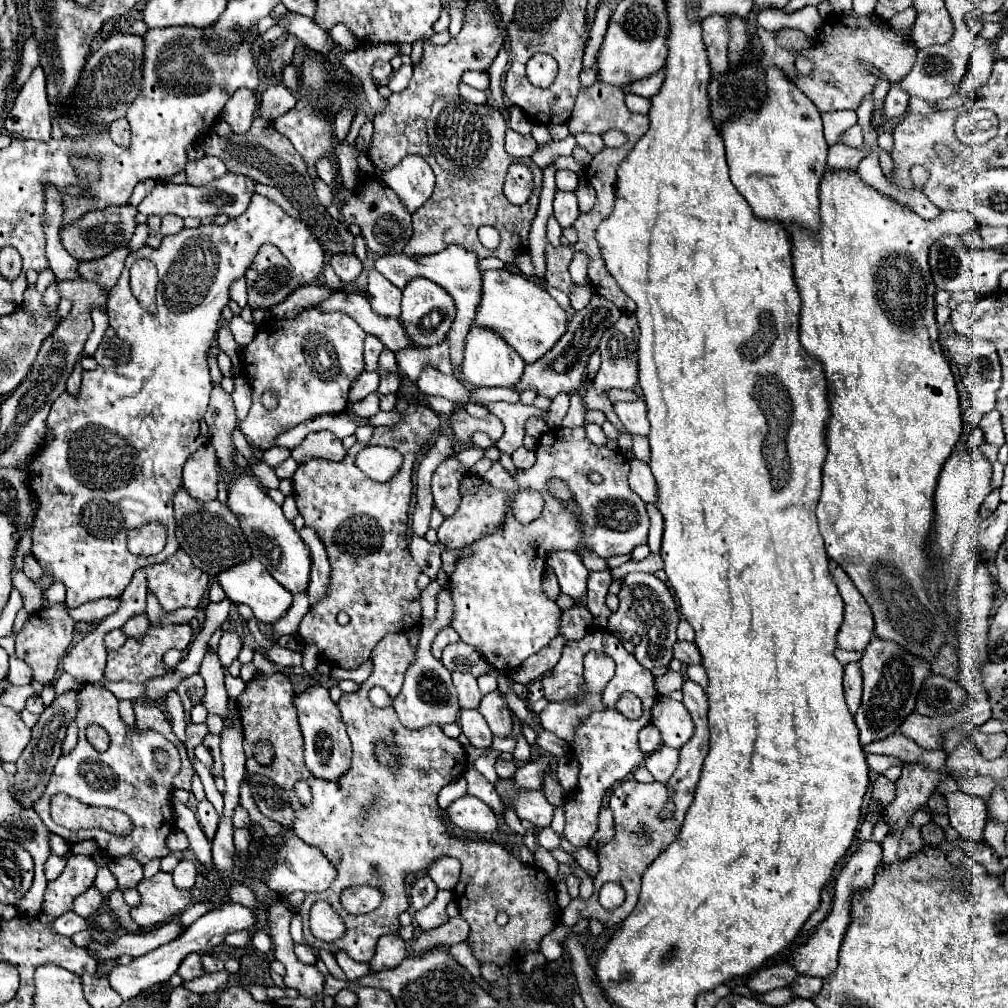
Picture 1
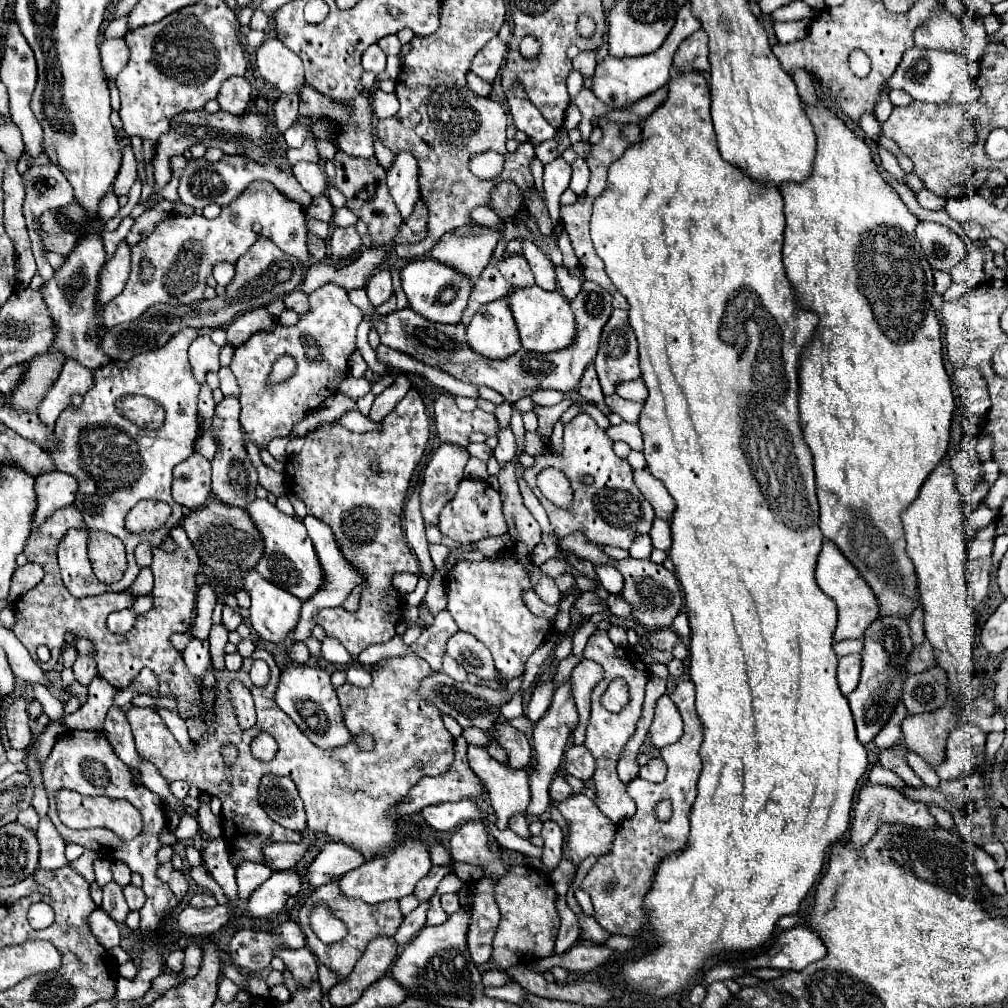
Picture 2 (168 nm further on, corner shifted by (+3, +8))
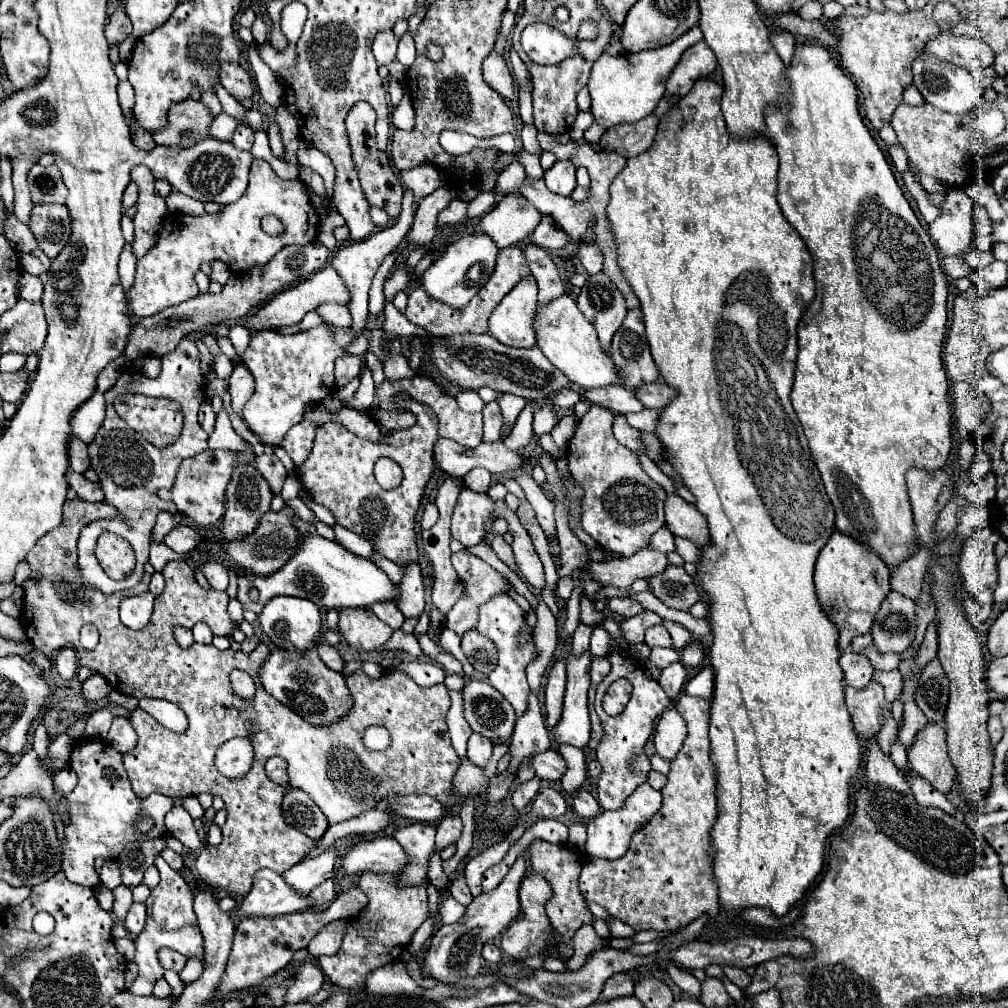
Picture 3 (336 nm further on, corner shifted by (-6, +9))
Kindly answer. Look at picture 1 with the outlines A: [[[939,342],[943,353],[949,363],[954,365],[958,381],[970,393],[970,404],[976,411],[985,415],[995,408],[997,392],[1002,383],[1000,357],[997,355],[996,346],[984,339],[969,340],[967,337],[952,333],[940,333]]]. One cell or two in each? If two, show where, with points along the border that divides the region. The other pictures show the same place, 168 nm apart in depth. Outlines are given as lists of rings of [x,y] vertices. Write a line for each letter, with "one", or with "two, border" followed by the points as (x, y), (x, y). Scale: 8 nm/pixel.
A: one

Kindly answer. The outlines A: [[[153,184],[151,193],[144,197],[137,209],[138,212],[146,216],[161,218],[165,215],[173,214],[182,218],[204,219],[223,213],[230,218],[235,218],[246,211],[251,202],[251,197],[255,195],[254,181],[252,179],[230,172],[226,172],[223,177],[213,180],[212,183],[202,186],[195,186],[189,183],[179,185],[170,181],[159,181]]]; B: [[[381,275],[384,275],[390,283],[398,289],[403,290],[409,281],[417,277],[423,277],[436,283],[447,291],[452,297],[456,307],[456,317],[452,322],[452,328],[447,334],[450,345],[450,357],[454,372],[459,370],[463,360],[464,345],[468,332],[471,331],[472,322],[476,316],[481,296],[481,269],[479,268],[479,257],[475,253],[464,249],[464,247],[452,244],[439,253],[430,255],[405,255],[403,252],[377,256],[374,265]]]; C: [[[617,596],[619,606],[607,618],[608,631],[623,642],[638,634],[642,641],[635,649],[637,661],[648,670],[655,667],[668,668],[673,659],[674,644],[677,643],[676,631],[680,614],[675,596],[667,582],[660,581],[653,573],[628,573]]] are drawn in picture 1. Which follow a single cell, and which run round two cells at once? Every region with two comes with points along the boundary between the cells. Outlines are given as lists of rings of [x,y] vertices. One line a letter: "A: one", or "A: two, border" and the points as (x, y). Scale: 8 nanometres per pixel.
A: one
B: one
C: one

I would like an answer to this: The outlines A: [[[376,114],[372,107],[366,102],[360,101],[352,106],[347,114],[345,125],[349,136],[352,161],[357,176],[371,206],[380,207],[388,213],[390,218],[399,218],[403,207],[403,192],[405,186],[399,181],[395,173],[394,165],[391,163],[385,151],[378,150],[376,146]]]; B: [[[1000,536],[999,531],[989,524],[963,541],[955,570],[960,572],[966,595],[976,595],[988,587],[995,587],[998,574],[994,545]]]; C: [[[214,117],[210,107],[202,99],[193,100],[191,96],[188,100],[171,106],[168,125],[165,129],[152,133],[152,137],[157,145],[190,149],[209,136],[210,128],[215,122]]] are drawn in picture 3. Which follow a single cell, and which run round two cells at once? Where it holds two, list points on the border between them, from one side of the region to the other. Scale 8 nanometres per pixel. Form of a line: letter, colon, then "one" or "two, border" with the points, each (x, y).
A: one
B: one
C: one

